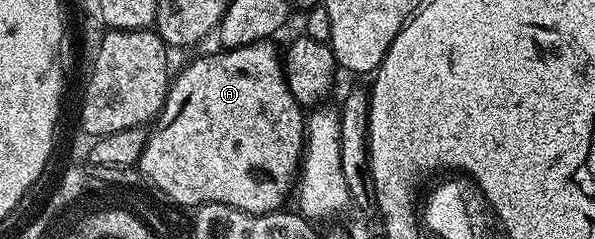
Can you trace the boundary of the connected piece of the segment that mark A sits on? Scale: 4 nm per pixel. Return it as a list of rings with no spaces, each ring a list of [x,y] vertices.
[[[274,40],[258,41],[245,47],[223,49],[219,53],[211,53],[208,57],[199,57],[192,65],[187,65],[183,73],[174,74],[167,90],[167,98],[163,109],[155,118],[147,134],[145,151],[141,151],[141,159],[137,166],[148,182],[152,181],[165,196],[179,205],[198,207],[202,204],[225,203],[230,209],[240,209],[246,213],[274,213],[282,210],[287,201],[287,184],[292,184],[297,170],[303,160],[303,146],[307,139],[305,128],[305,109],[289,91],[287,76],[283,74],[283,58],[280,50],[275,50]]]

